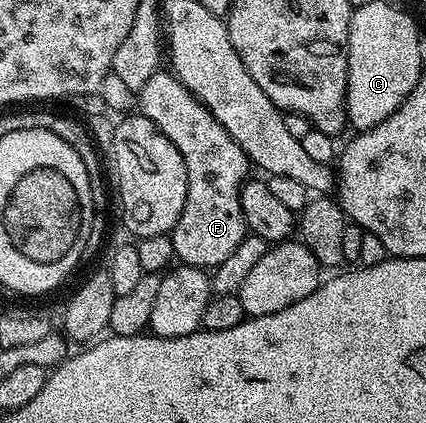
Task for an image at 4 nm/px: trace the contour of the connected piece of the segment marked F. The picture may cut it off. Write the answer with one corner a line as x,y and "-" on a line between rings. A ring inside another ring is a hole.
170,71
154,73
147,81
147,85
137,94
137,108
141,116
156,123
156,127
173,143
184,159
184,167
188,171
188,195
184,211
180,211
180,219
176,222
169,235
174,244
175,258
183,265
195,265
197,269
213,270
214,266
224,263
236,247
248,235
244,223
244,211
240,211
240,191
252,173
250,160
244,155
240,143
216,123
216,119
194,96
180,83

